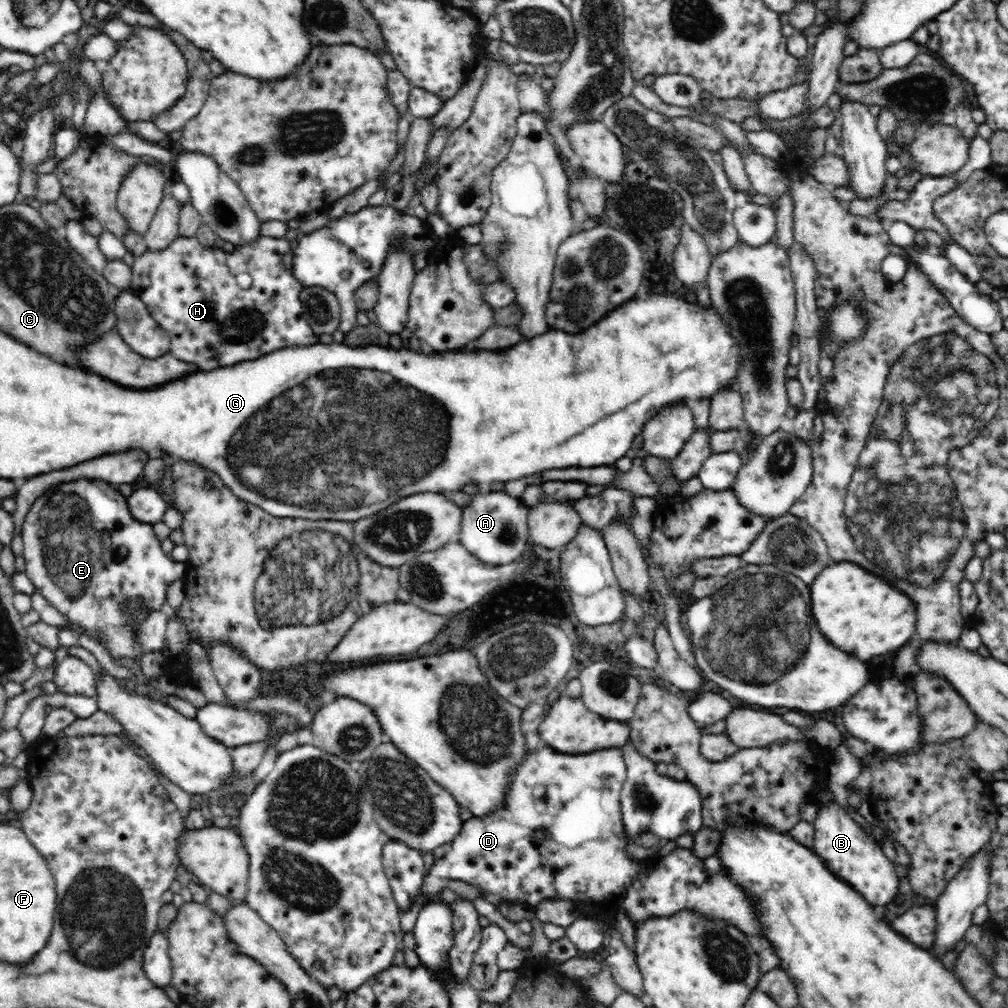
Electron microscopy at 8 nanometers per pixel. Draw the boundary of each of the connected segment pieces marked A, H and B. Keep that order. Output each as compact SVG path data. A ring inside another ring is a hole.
M482 490L470 492L470 495L471 501L464 507L459 543L484 564L508 565L508 562L516 560L526 550L530 542L530 530L527 527L528 506L502 491Z
M179 235L176 240L172 240L172 244L168 244L168 248L164 249L148 249L142 256L138 256L132 264L133 273L131 286L129 287L140 301L144 302L146 308L151 312L156 322L160 326L161 331L169 337L169 353L174 355L178 360L184 360L188 364L194 364L198 368L220 368L220 364L236 364L242 360L256 360L257 357L264 356L265 353L272 352L273 349L284 348L286 345L312 345L319 342L318 336L311 330L307 319L303 315L301 304L302 284L300 280L295 278L292 271L292 248L288 243L288 239L280 239L276 237L260 236L257 240L250 241L248 244L238 244L240 248L234 252L222 252L216 248L204 246L195 236L186 237ZM240 274L248 274L252 278L250 288L240 288L238 284L238 276Z
M836 804L820 808L818 818L814 820L812 848L835 872L836 877L855 886L873 907L889 905L898 894L899 879L894 861L884 855L881 847L858 826L858 822L848 816L848 812L844 812L844 808Z

